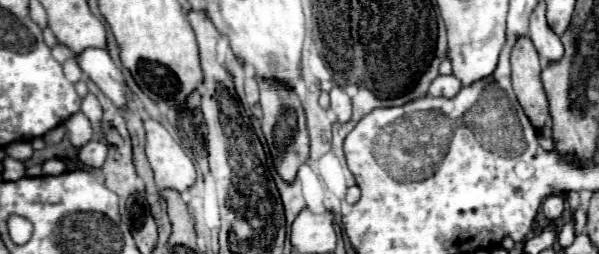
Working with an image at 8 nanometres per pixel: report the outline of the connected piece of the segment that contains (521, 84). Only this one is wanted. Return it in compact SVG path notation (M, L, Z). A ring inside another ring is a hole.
M528 37L516 41L510 61L512 61L512 85L518 103L528 115L532 127L540 135L550 135L548 101L540 81L540 57Z

